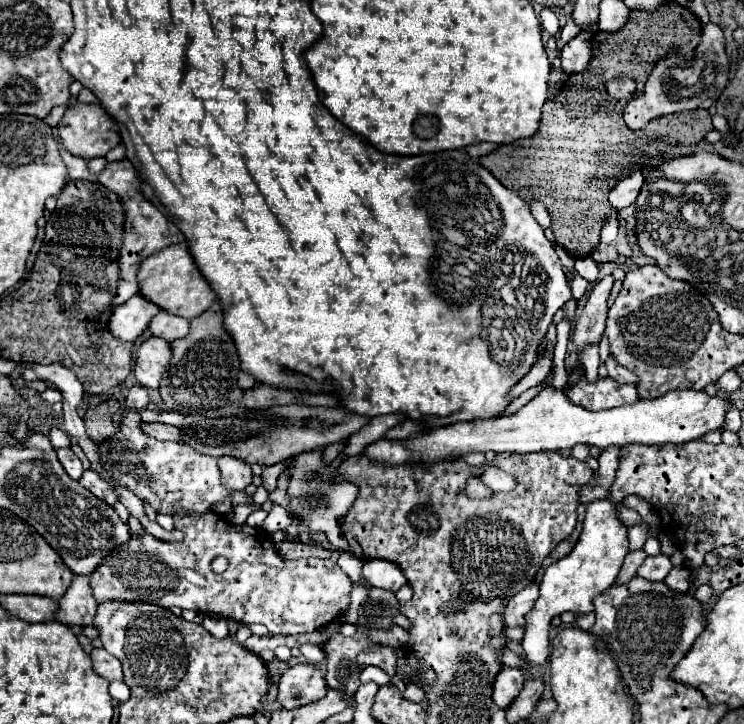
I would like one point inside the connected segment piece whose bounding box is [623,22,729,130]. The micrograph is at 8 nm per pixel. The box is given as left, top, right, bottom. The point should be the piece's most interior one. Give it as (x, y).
(669, 89)

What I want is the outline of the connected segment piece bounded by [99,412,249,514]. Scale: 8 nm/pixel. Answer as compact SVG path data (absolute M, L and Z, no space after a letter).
M129 412L127 418L121 422L121 428L117 434L103 444L99 444L99 450L107 458L103 458L105 466L113 470L113 478L119 478L137 498L149 500L149 504L165 514L175 514L177 510L189 510L203 514L205 510L211 510L211 506L227 496L233 498L235 504L249 504L249 498L245 492L237 494L225 494L225 488L221 486L219 470L217 470L217 458L209 458L205 454L197 454L197 450L179 444L179 442L161 442L151 436L147 436L141 430L141 418L139 412Z

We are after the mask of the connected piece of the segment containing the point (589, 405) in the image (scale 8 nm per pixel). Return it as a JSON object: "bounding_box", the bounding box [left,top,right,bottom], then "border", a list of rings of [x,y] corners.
{"bounding_box":[565,376,639,410],"border":[[[581,376],[579,386],[573,386],[573,390],[569,390],[569,394],[565,396],[587,410],[605,410],[639,400],[637,388],[633,384],[619,384],[609,376],[603,380],[599,378],[595,384],[589,384],[585,376]]]}

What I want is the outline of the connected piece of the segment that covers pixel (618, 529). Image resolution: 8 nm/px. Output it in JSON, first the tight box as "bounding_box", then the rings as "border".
{"bounding_box":[521,498,627,664],"border":[[[609,498],[587,504],[587,514],[583,520],[583,532],[579,542],[565,558],[557,560],[545,570],[541,580],[541,596],[537,598],[533,610],[525,614],[525,636],[521,640],[523,654],[531,664],[543,664],[549,656],[549,624],[555,616],[563,612],[587,614],[593,612],[593,598],[607,590],[617,580],[617,574],[627,556],[625,546],[627,528],[617,518],[617,506]]]}

